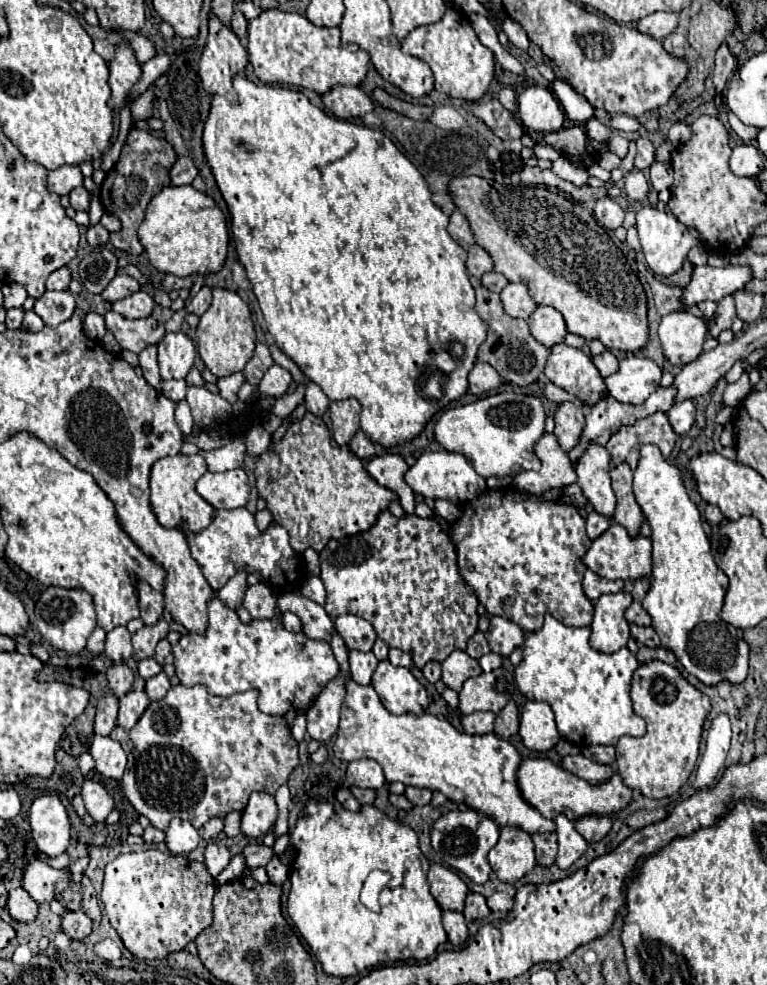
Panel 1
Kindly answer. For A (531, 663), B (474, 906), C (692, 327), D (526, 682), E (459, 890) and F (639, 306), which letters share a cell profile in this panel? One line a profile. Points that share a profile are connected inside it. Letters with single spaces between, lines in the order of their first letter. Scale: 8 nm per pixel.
A D
B
C
E
F

